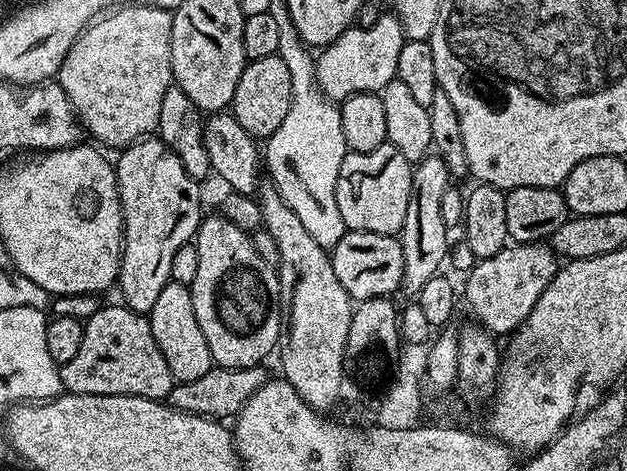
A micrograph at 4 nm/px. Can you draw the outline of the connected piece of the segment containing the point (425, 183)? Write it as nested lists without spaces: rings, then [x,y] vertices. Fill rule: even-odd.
[[[430,155],[416,162],[413,171],[411,203],[407,203],[407,219],[403,219],[403,227],[399,234],[405,264],[401,289],[409,292],[409,295],[418,293],[423,283],[427,283],[427,279],[438,276],[442,272],[441,264],[449,253],[450,237],[443,223],[443,191],[447,191],[450,187],[449,168],[447,163],[443,163],[441,157]]]

